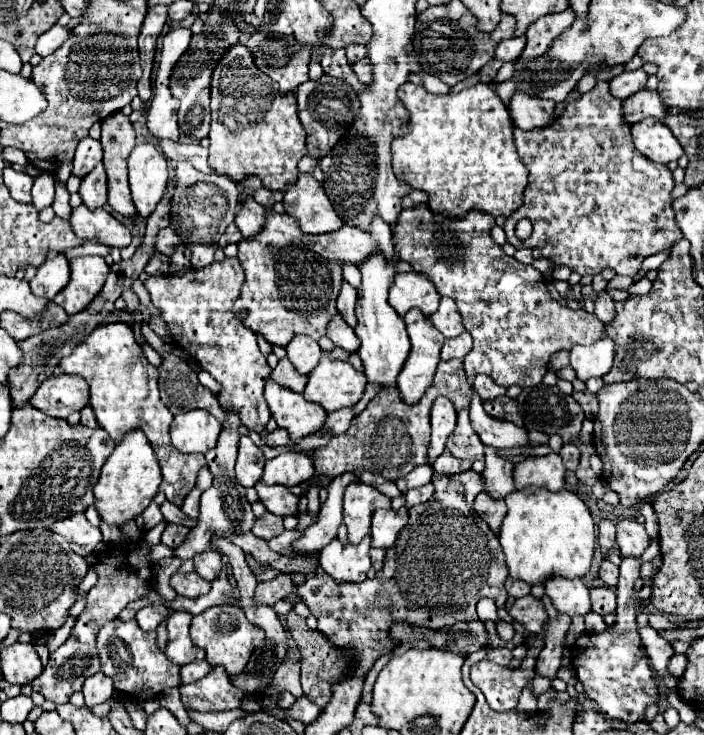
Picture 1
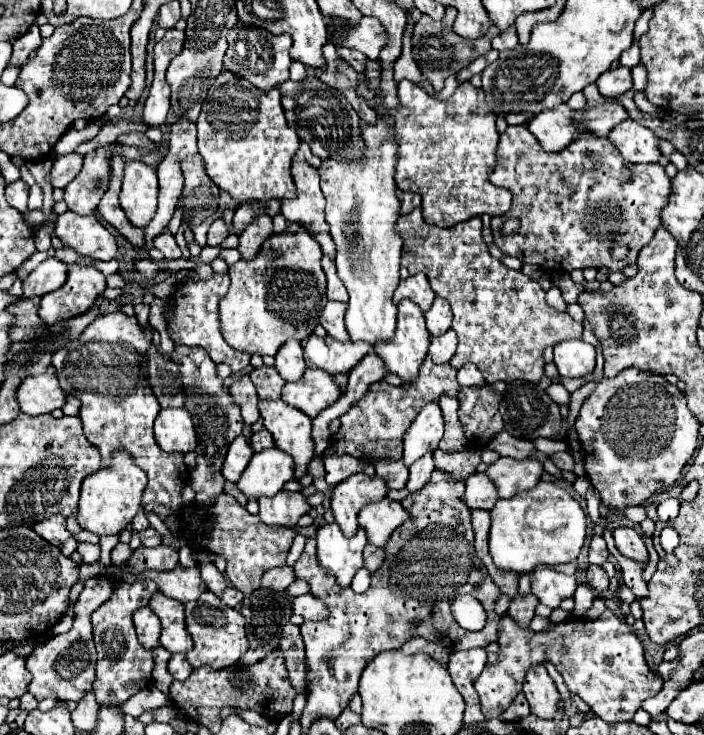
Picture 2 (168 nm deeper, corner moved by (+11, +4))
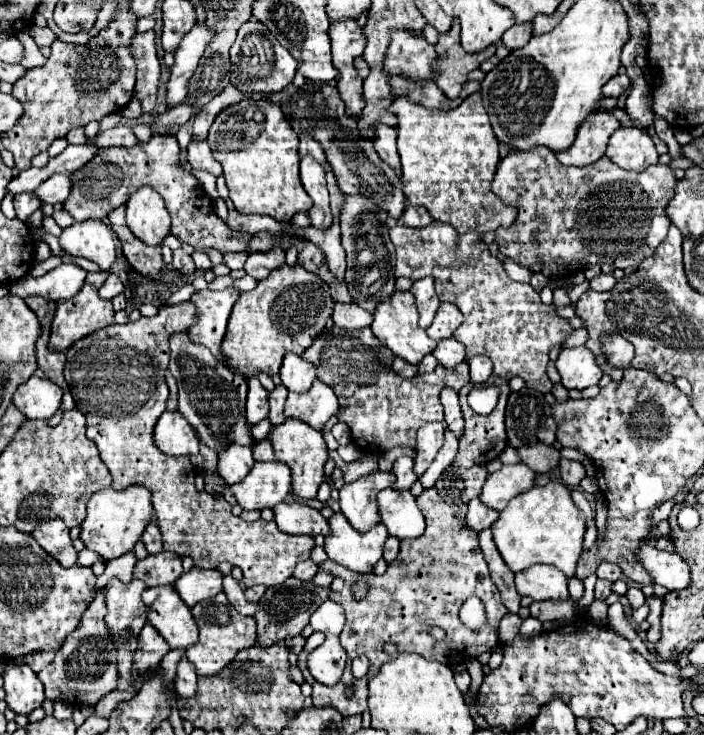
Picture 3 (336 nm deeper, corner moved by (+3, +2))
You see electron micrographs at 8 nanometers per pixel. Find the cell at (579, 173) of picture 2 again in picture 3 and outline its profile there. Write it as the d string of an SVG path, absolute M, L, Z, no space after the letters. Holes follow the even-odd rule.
M533 147L533 151L511 151L505 159L501 159L491 189L503 203L517 207L519 213L513 225L495 231L495 241L505 257L547 277L565 279L589 265L603 263L619 269L639 265L643 259L653 255L657 245L667 237L671 221L665 209L675 195L675 185L677 177L671 167L661 163L637 173L617 167L605 155L589 167L565 167L547 147Z

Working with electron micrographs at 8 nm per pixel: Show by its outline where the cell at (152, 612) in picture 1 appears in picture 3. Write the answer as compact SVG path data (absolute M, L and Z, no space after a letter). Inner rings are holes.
M145 623L143 631L139 635L139 647L137 647L137 653L135 653L133 671L143 673L149 667L155 669L161 663L161 659L167 655L167 651L169 651L169 645L165 643L165 639L161 639L159 631L153 625Z

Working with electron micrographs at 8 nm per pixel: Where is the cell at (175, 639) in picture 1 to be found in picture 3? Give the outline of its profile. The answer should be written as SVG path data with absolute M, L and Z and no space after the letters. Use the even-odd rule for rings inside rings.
M173 585L151 587L143 593L145 605L149 605L149 623L161 631L171 649L187 649L197 643L197 625L191 609L185 607Z

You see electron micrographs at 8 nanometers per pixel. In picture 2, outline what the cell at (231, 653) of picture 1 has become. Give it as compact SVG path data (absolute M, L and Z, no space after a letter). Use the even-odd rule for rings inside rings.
M205 591L199 599L185 603L185 621L187 621L187 631L191 633L195 643L193 649L187 653L187 661L191 663L193 669L199 669L205 665L213 669L225 669L235 665L247 651L245 619L241 617L239 609L225 605L211 591Z

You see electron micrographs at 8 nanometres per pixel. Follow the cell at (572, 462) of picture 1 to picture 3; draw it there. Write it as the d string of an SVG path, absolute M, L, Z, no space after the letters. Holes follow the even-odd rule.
M561 459L559 463L559 471L561 471L561 479L565 485L577 487L579 481L585 477L585 469L579 461L569 461L569 459Z

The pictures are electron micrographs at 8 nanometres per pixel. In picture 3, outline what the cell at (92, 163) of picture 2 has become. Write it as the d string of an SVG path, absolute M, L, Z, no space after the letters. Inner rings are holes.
M155 133L151 137L151 141L147 143L139 143L135 147L109 147L109 149L101 149L83 169L75 171L77 179L73 183L71 195L69 199L63 203L63 207L75 217L75 221L85 221L85 219L105 219L115 207L119 207L121 203L125 203L129 199L129 195L141 187L141 185L151 185L155 187L157 193L161 193L161 197L165 199L165 205L169 209L169 215L173 219L173 229L171 233L183 241L189 243L195 251L203 251L207 247L213 247L221 253L225 251L269 251L275 243L281 245L283 249L295 245L299 251L299 261L303 263L303 267L307 271L317 273L321 279L325 279L331 287L331 295L335 301L341 303L349 303L351 297L347 293L347 285L339 279L335 279L323 259L323 253L319 247L315 247L311 241L299 241L293 235L285 235L285 233L255 233L247 235L247 233L237 233L233 229L229 229L223 219L219 219L215 215L215 205L211 203L211 199L197 191L197 179L191 173L185 173L179 165L179 143L173 135L161 135Z

